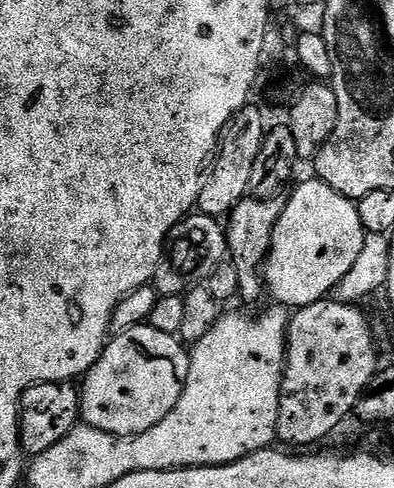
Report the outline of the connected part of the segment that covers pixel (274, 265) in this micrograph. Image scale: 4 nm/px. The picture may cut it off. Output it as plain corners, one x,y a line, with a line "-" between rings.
313,180
314,182
302,182
298,187
293,187
294,195
289,195
286,198
286,207
280,216
280,220
274,229
272,236
272,244
270,245
270,257
268,259
268,294
274,297
275,303
281,304
287,308
301,308
312,304
313,302
321,302
327,297
326,294
330,289
341,287
342,281
345,280
346,275
356,262
357,256
360,254
361,249
364,248
366,230
362,227
362,221
358,215
357,205
351,199
345,198
343,194
337,194
332,187
326,182
321,180

